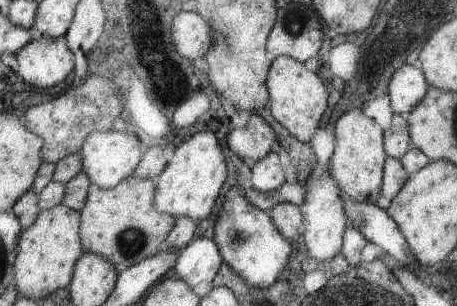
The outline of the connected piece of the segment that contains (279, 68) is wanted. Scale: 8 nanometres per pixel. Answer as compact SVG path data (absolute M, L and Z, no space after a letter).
M288 56L274 58L274 66L270 66L270 78L266 78L266 88L270 88L268 96L268 108L270 116L284 128L292 138L296 138L302 144L312 142L316 136L316 126L320 122L320 116L326 110L326 88L320 82L320 78L304 68L304 64L298 64L296 60Z

